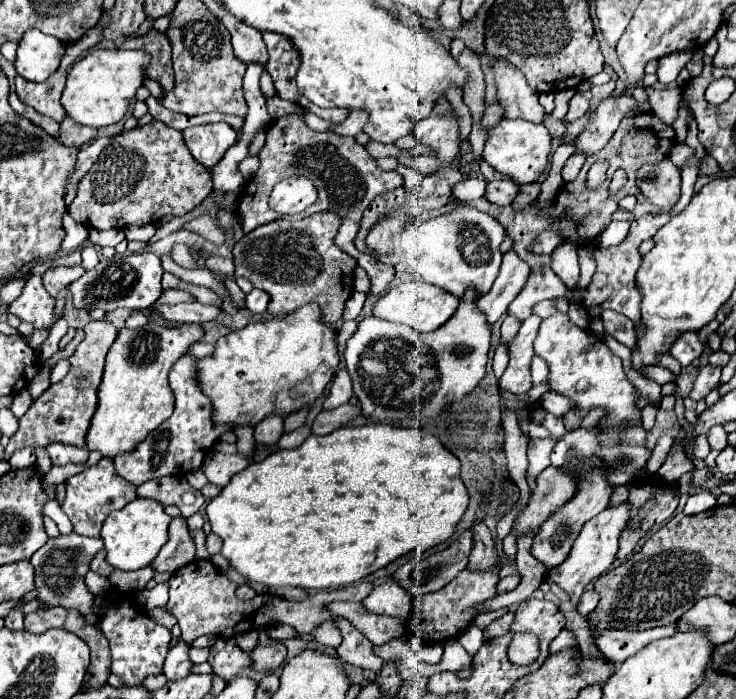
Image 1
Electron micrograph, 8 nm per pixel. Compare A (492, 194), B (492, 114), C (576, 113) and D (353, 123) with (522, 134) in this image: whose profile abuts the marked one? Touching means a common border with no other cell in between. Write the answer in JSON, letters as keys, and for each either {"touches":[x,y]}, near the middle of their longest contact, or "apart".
{"A":{"touches":[513,182]},"B":{"touches":[496,125]},"C":"apart","D":"apart"}

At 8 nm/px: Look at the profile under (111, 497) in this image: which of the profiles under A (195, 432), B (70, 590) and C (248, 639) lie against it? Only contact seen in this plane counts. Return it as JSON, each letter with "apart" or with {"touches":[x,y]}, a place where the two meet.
{"A":{"touches":[122,476]},"B":{"touches":[82,535]},"C":"apart"}

